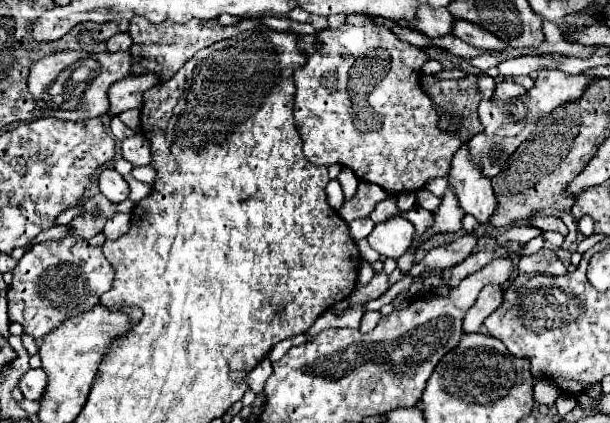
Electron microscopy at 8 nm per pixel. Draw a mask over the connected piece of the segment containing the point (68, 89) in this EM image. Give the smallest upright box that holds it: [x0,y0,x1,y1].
[28,51,132,121]

